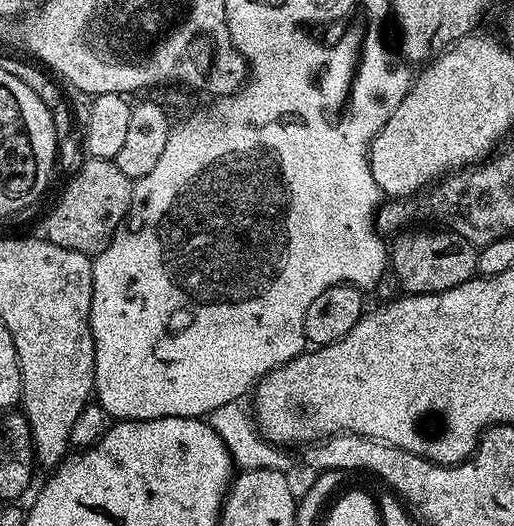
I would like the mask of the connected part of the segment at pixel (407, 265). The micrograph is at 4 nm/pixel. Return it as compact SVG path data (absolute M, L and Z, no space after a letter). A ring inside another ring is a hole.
M440 227L432 228L436 229L401 232L395 238L397 241L391 242L390 269L405 294L441 293L450 287L458 287L471 281L477 272L477 246L471 245L465 237L460 237L457 233L445 231Z

